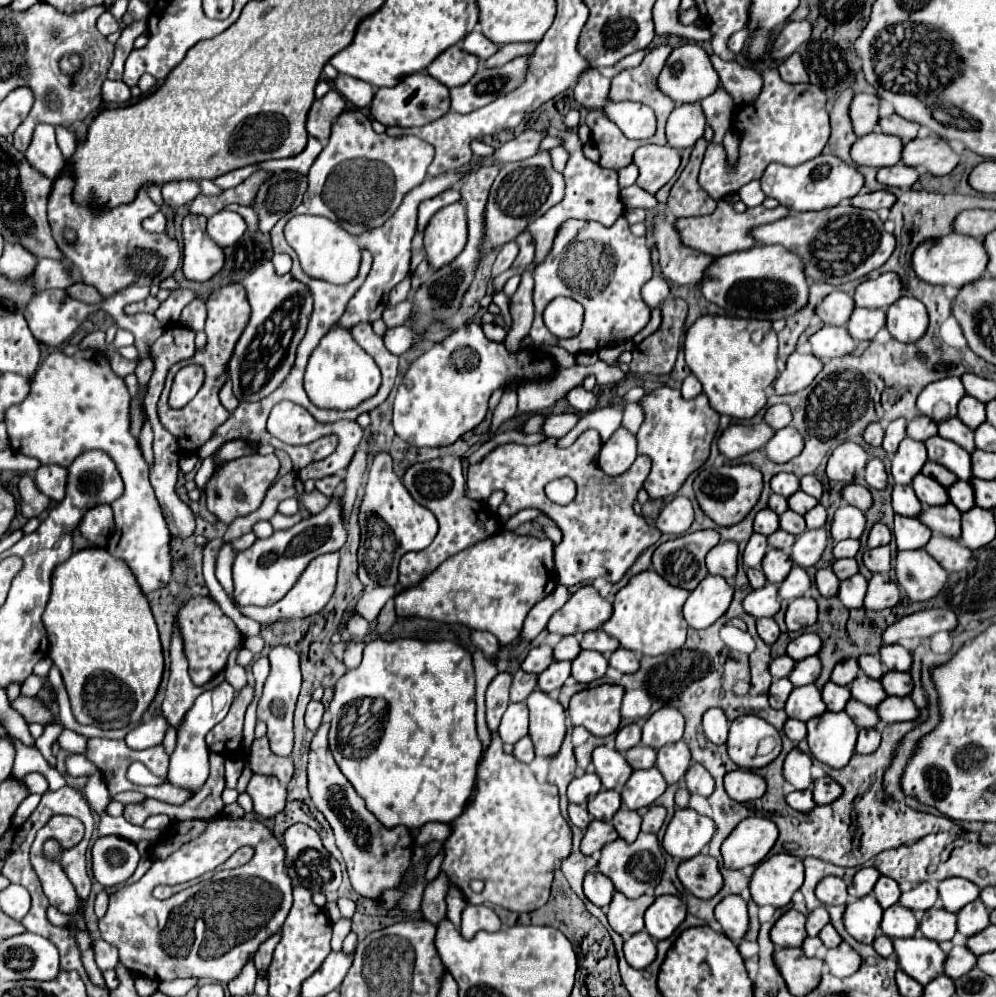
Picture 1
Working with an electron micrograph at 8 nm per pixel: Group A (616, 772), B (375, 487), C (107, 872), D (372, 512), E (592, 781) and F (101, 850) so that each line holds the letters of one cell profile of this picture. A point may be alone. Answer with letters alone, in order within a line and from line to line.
A
B D
C F
E

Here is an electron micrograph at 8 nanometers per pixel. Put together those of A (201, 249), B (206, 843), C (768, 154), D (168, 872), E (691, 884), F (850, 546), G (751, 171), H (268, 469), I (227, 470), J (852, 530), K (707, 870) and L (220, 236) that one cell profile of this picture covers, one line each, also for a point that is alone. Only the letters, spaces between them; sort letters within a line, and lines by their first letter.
A
B D
C G
E K
F
H I
J
L

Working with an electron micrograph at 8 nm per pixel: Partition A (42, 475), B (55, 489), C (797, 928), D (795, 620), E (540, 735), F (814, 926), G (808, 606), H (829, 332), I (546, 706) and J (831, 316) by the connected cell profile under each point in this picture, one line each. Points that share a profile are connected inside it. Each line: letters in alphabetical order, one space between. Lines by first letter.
A B
C
D G
E I
F
H
J

